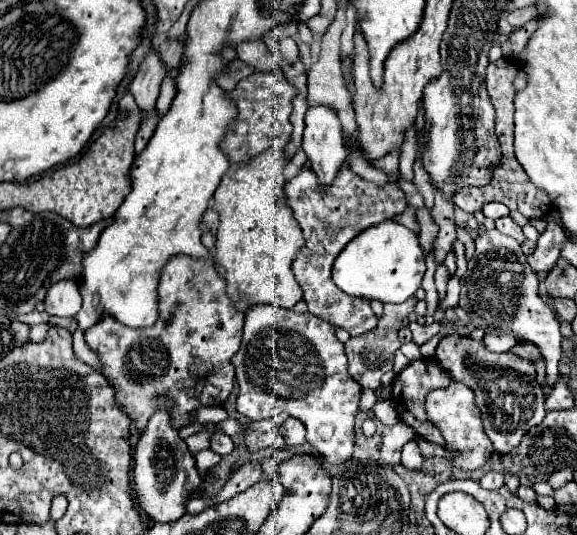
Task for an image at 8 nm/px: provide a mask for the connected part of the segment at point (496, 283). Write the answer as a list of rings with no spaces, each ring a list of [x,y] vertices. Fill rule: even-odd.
[[[491,229],[475,239],[475,255],[469,259],[469,269],[461,277],[459,307],[469,315],[471,323],[485,333],[523,335],[539,347],[547,361],[547,375],[543,383],[543,393],[547,397],[559,379],[557,365],[561,359],[561,331],[555,311],[541,301],[537,287],[539,275],[527,265],[527,257],[519,243],[513,237]]]

